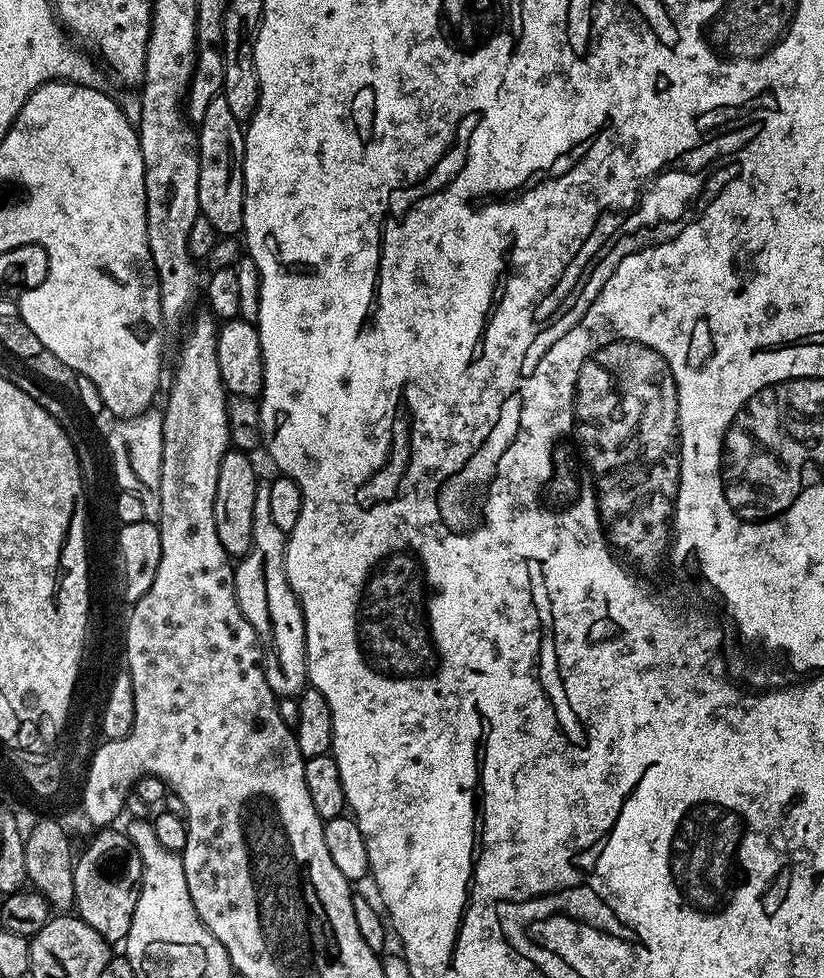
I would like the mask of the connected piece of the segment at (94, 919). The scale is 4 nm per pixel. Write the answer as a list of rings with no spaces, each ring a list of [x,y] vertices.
[[[116,830],[97,831],[100,833],[89,842],[88,849],[75,857],[72,870],[76,895],[74,912],[81,920],[94,926],[94,930],[98,930],[104,940],[123,942],[128,939],[134,906],[138,906],[144,863],[127,831],[112,831]]]

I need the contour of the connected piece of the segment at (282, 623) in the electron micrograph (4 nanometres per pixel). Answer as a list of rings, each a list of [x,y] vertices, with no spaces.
[[[257,483],[254,498],[254,538],[252,549],[239,557],[235,565],[236,597],[242,614],[254,626],[260,639],[264,673],[270,690],[280,698],[296,698],[308,684],[306,666],[306,630],[300,599],[294,594],[284,569],[284,551],[288,545],[286,534],[278,530],[270,515],[268,484]]]

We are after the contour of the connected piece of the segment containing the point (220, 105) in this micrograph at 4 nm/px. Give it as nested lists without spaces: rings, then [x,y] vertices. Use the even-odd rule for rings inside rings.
[[[218,95],[198,122],[200,169],[198,202],[200,215],[214,225],[221,237],[239,237],[244,230],[244,128],[230,110],[224,95]]]

